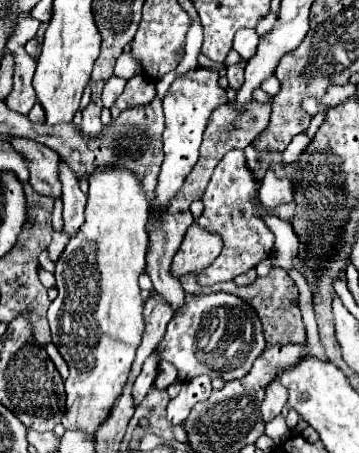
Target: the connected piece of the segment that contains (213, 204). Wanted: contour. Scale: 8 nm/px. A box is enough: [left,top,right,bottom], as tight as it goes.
[197,150,275,286]

